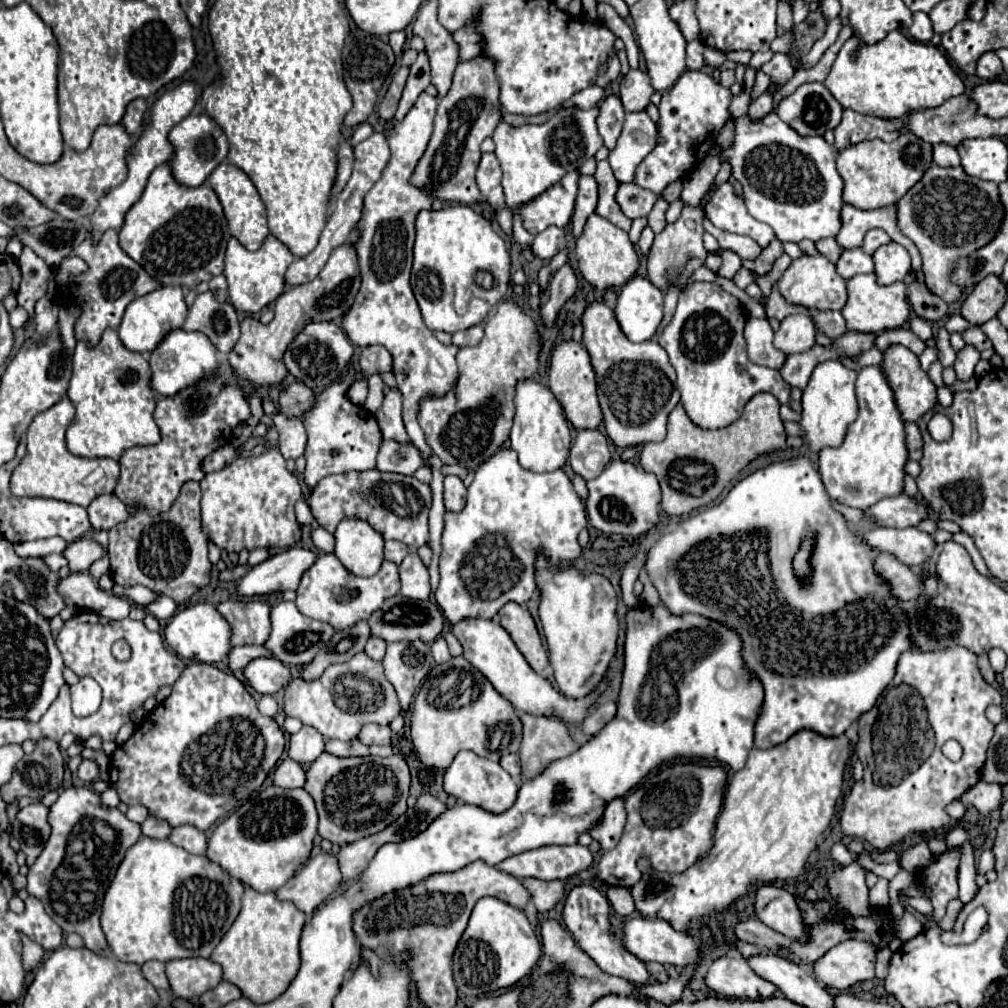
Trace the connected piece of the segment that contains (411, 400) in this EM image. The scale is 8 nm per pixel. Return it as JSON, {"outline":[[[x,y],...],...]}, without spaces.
{"outline":[[[423,92],[415,106],[403,120],[393,120],[393,130],[387,136],[391,148],[391,160],[381,180],[367,192],[363,218],[357,224],[359,240],[355,244],[359,256],[359,268],[363,276],[361,290],[355,304],[343,316],[343,330],[355,346],[383,344],[393,356],[393,374],[397,388],[403,394],[403,422],[411,442],[417,446],[423,460],[433,456],[433,450],[425,442],[425,434],[417,422],[419,402],[423,398],[441,398],[457,382],[457,346],[441,344],[433,332],[423,324],[419,304],[411,290],[411,264],[415,242],[415,218],[421,210],[431,208],[429,196],[409,184],[409,176],[423,156],[433,132],[437,100]]]}

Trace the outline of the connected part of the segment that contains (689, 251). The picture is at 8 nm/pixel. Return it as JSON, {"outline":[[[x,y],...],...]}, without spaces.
{"outline":[[[705,194],[703,202],[699,206],[685,206],[681,216],[673,224],[667,224],[667,228],[655,236],[651,254],[647,258],[647,278],[663,292],[667,290],[667,286],[671,282],[675,282],[679,288],[685,288],[687,276],[691,276],[693,270],[697,270],[699,266],[705,264],[707,250],[703,246],[703,234],[705,234],[705,230],[703,230],[705,210],[703,208],[705,208],[707,200],[709,200],[709,194]]]}

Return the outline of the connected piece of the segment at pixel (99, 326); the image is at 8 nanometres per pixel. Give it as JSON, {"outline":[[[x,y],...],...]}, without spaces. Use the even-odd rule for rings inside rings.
{"outline":[[[107,230],[99,244],[93,244],[91,236],[87,236],[85,242],[77,250],[73,250],[71,256],[83,258],[89,264],[89,270],[85,274],[73,276],[71,284],[59,292],[65,292],[67,302],[81,306],[83,314],[75,324],[75,336],[77,340],[87,342],[89,346],[97,344],[105,328],[113,328],[113,330],[119,328],[123,312],[129,302],[163,286],[161,282],[153,280],[153,276],[149,276],[133,258],[129,258],[121,250],[115,230]]]}

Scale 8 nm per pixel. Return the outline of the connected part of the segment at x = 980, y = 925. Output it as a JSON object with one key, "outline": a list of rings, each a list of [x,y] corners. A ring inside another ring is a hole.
{"outline":[[[977,908],[965,920],[961,934],[943,932],[941,938],[943,938],[945,944],[971,944],[971,942],[975,942],[983,934],[985,926],[987,926],[987,910],[985,908]]]}

